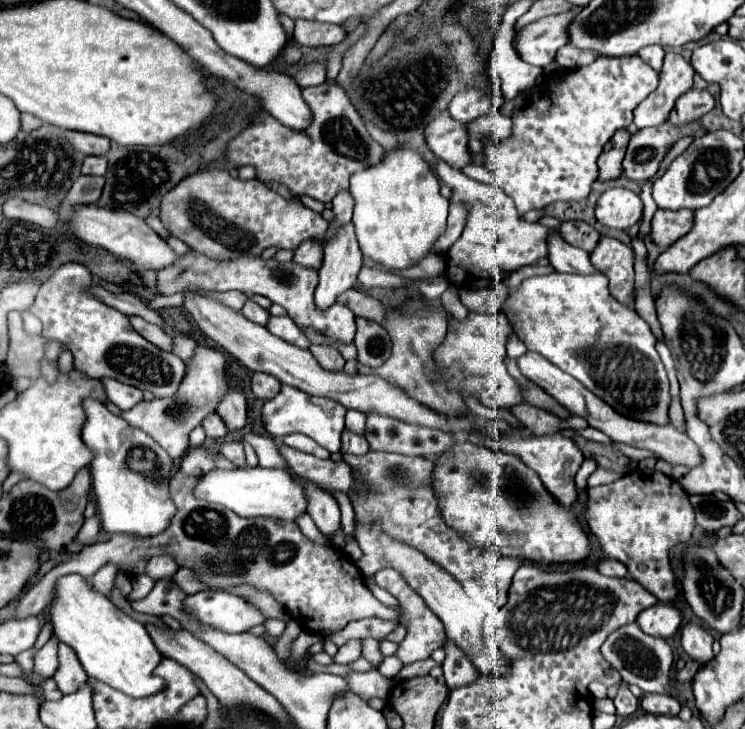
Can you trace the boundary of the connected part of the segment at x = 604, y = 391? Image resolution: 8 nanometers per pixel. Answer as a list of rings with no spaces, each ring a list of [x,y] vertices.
[[[552,272],[548,276],[534,276],[522,282],[516,292],[508,294],[504,302],[504,312],[510,318],[518,338],[526,344],[528,352],[536,352],[560,370],[572,374],[580,380],[590,392],[600,396],[616,412],[626,418],[660,424],[670,424],[670,384],[662,360],[656,352],[656,336],[652,334],[648,322],[644,322],[634,310],[622,306],[608,290],[608,278],[602,274],[578,276],[578,274],[560,274]]]

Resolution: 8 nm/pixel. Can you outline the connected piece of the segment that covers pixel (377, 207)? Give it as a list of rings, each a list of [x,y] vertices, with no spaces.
[[[406,146],[388,150],[382,164],[352,174],[350,192],[356,200],[354,226],[360,250],[388,268],[408,268],[428,256],[434,240],[444,232],[448,200],[440,194],[434,170],[416,150]]]

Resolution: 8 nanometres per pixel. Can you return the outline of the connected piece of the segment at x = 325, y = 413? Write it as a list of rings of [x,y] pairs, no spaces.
[[[282,386],[280,394],[272,400],[268,400],[262,408],[264,426],[274,438],[282,438],[294,434],[294,432],[300,432],[304,436],[310,436],[314,442],[318,442],[328,452],[340,452],[344,414],[346,414],[346,408],[340,402],[334,402],[330,398],[310,396],[310,394],[306,394],[298,388],[292,388],[292,386]]]

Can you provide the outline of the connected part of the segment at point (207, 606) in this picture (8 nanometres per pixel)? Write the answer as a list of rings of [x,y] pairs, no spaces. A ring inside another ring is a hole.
[[[202,590],[188,596],[184,604],[202,624],[222,632],[246,632],[266,620],[250,602],[230,592]]]

